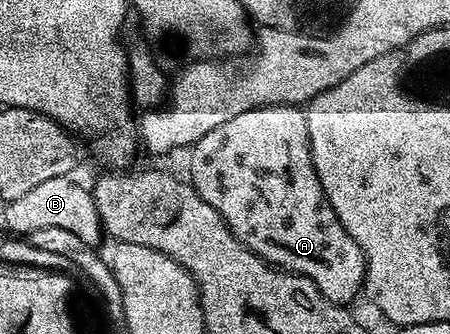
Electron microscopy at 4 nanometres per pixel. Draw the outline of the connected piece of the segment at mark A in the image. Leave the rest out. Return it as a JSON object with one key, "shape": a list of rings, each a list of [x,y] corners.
{"shape":[[[264,105],[260,109],[242,111],[242,115],[234,115],[234,119],[222,123],[222,127],[214,127],[214,131],[206,131],[206,135],[202,135],[202,139],[198,139],[195,145],[191,146],[189,153],[192,153],[188,157],[189,175],[187,174],[187,176],[190,178],[190,183],[198,191],[198,195],[202,195],[202,199],[206,199],[206,203],[210,203],[210,207],[214,207],[214,211],[218,211],[222,215],[226,227],[230,227],[232,234],[247,249],[254,251],[254,255],[258,255],[265,263],[277,269],[285,269],[287,273],[297,273],[310,279],[310,283],[314,283],[314,287],[318,287],[318,291],[322,291],[325,299],[334,302],[335,305],[347,306],[361,296],[364,288],[364,256],[358,243],[354,243],[354,239],[350,239],[346,227],[342,227],[334,207],[330,207],[330,203],[322,191],[322,183],[318,179],[316,168],[312,162],[308,114],[303,108],[295,105]]]}

